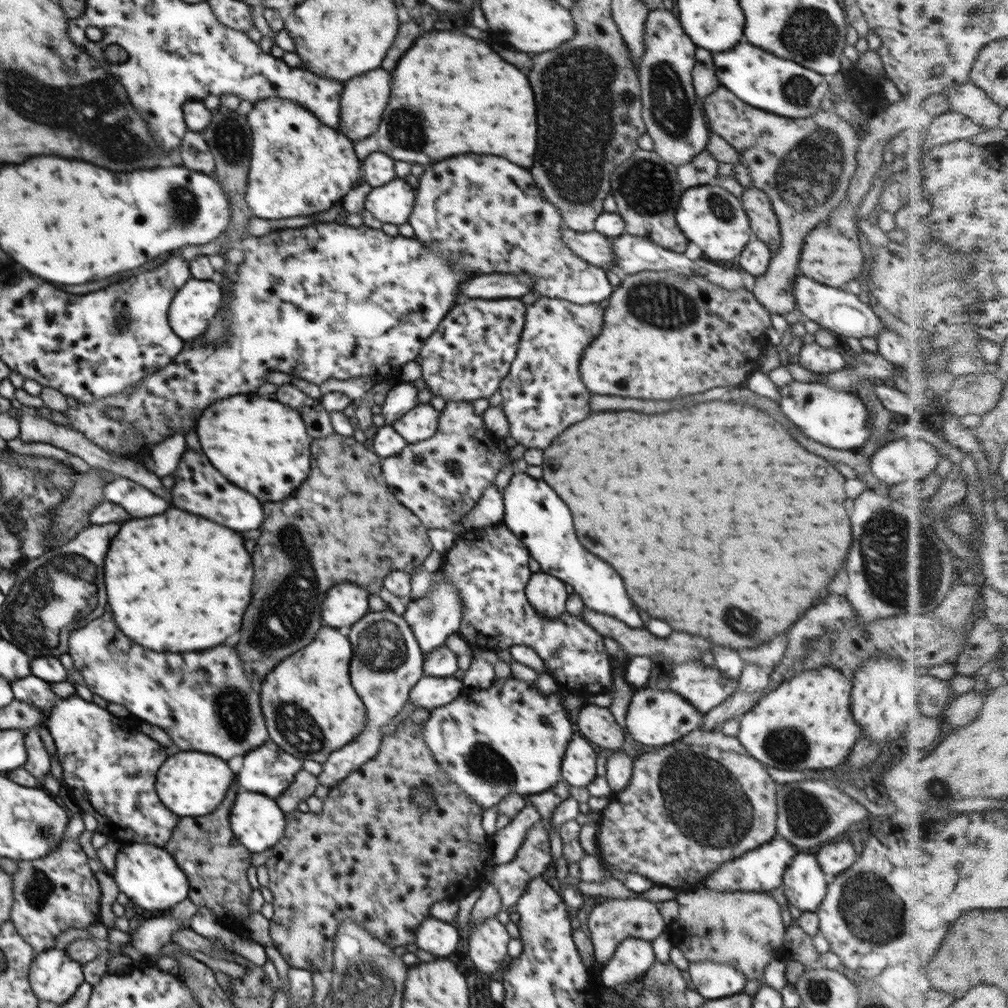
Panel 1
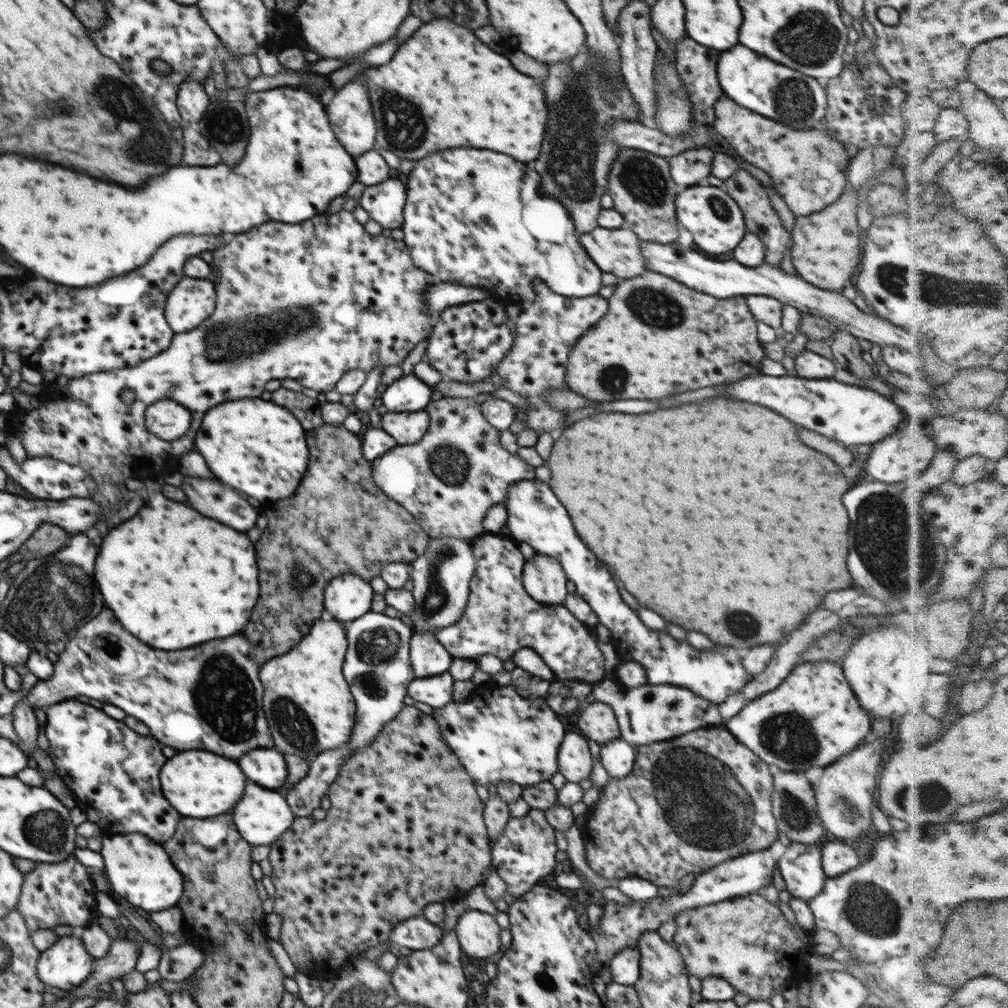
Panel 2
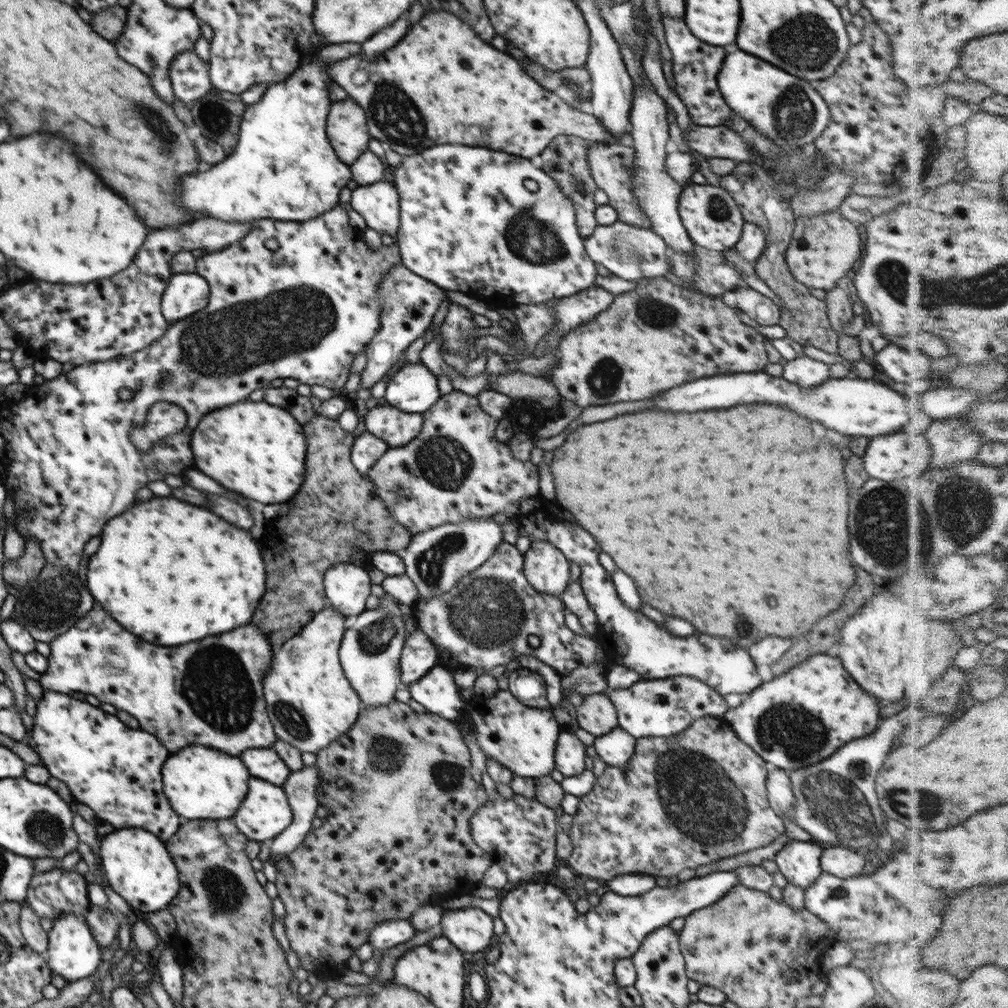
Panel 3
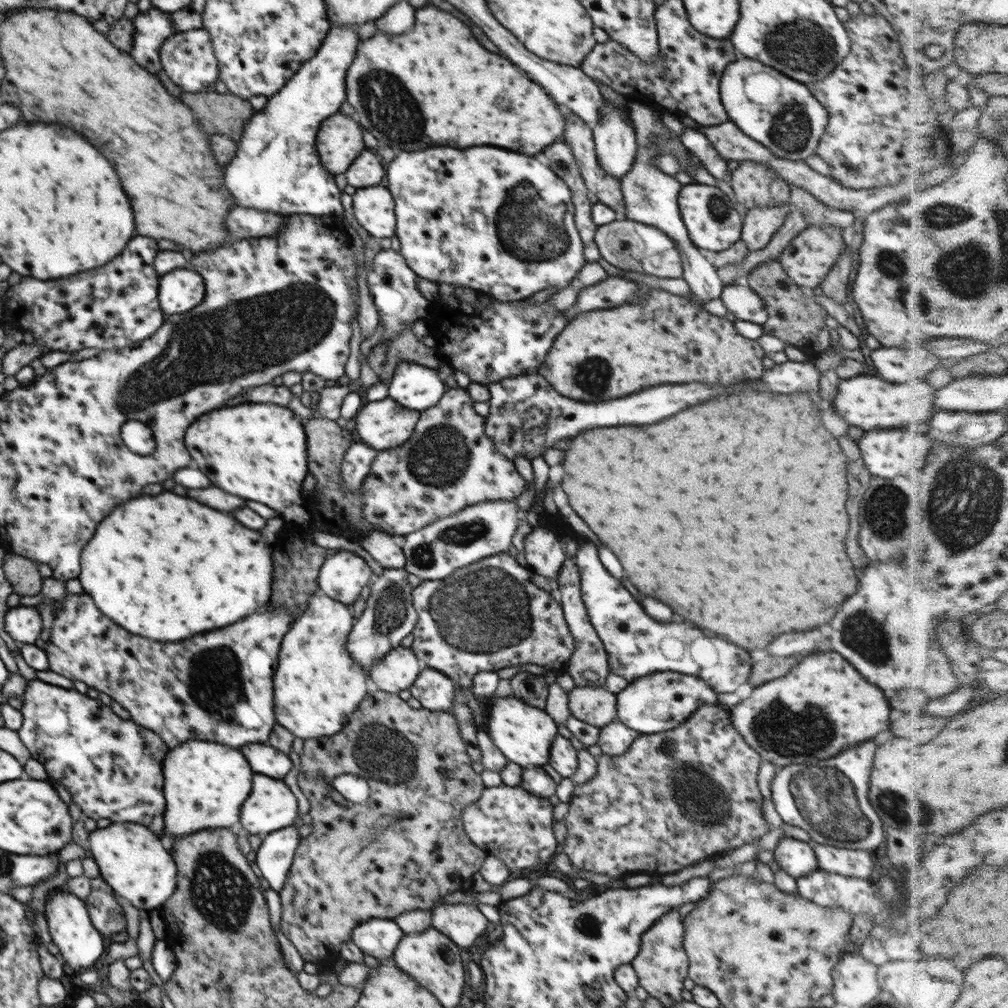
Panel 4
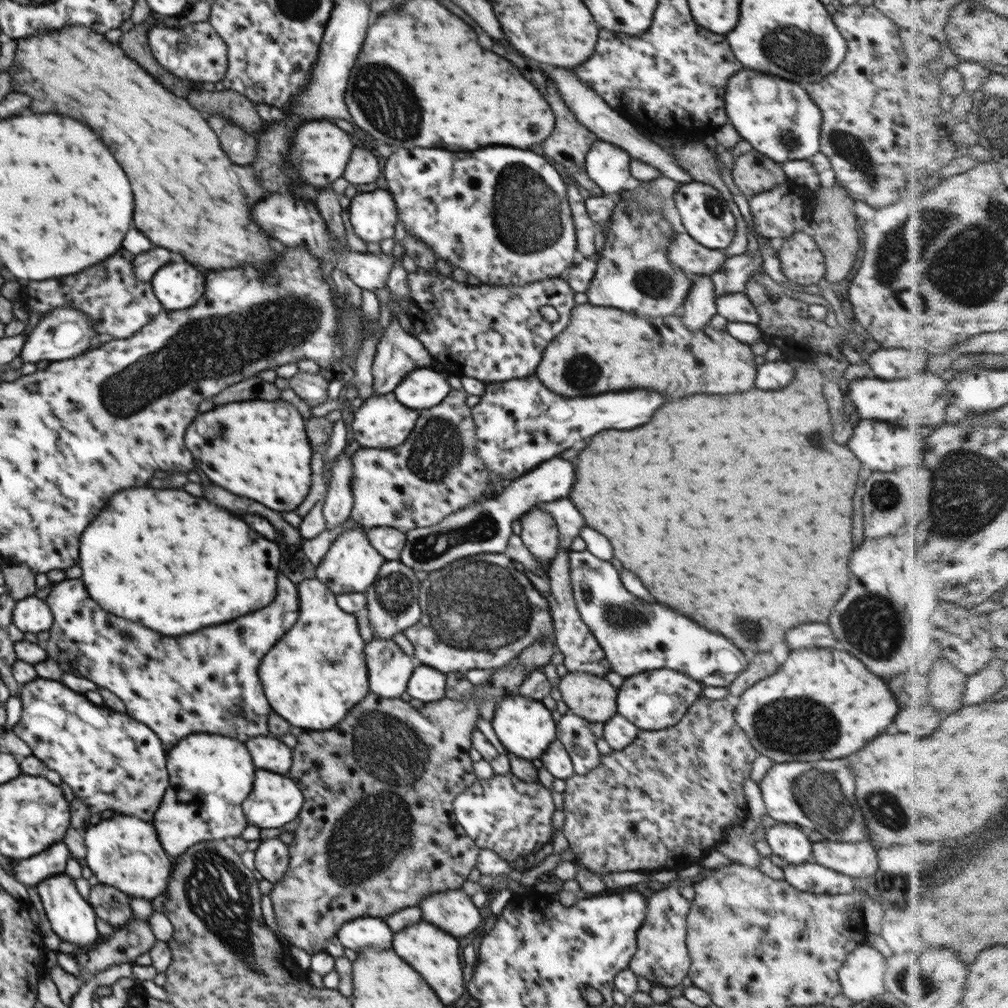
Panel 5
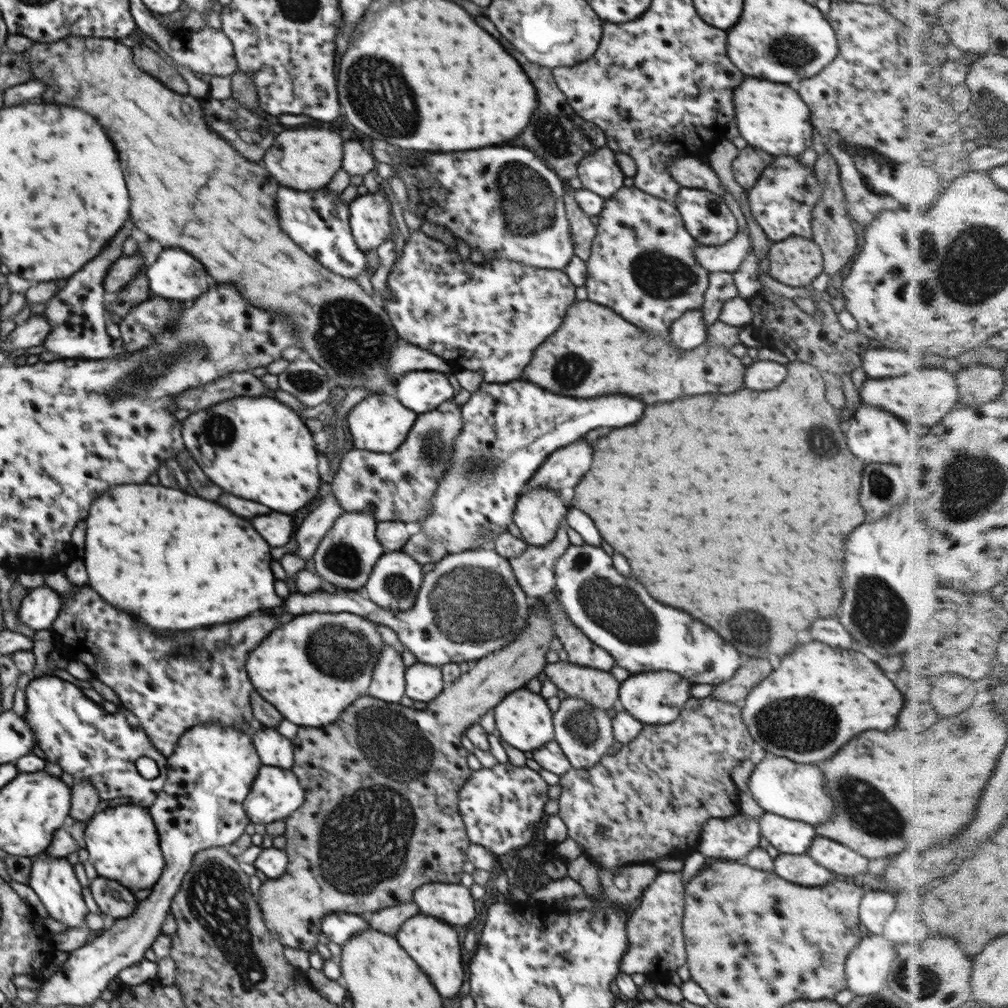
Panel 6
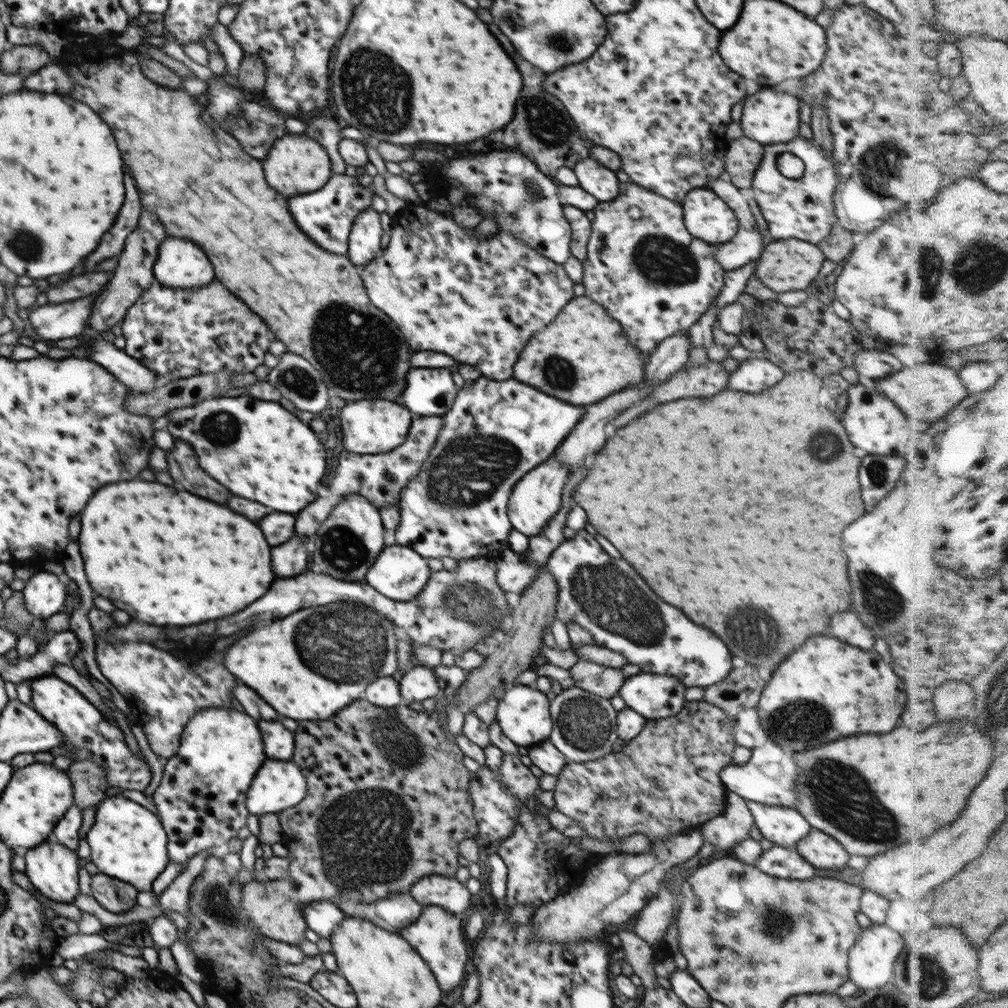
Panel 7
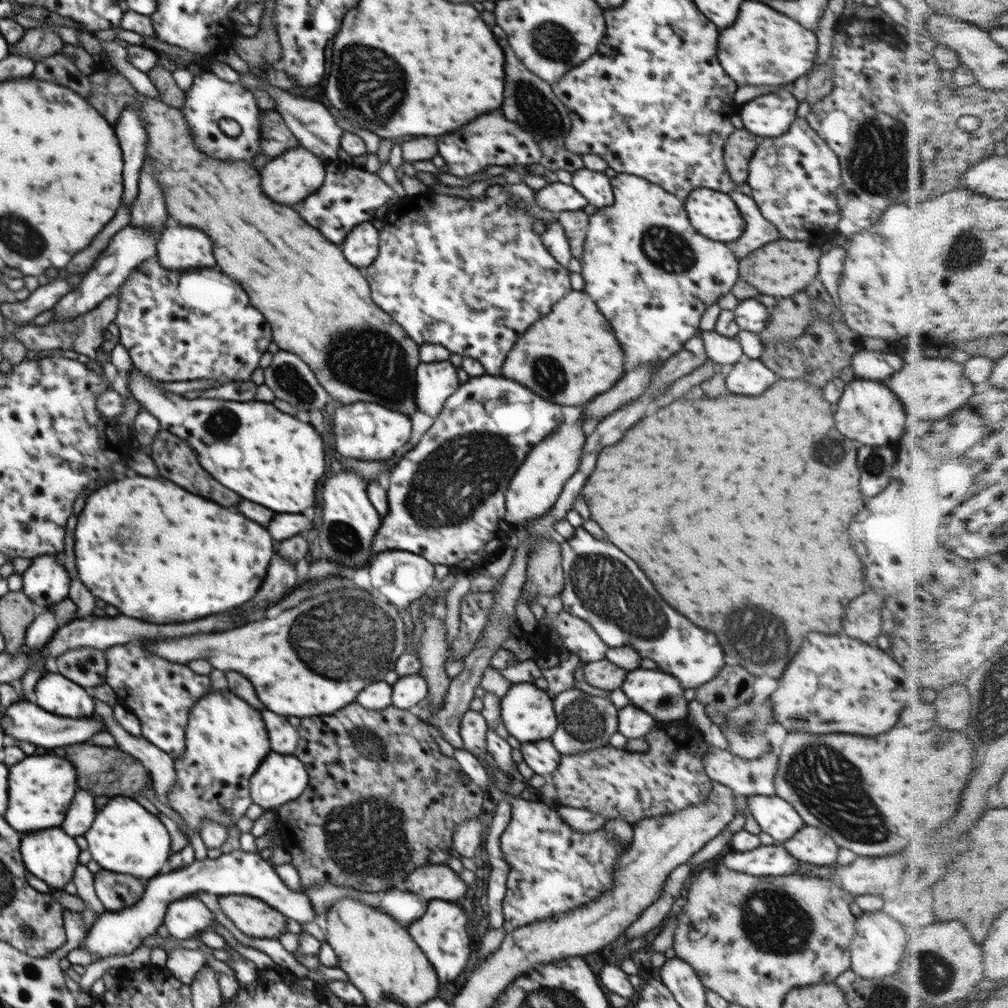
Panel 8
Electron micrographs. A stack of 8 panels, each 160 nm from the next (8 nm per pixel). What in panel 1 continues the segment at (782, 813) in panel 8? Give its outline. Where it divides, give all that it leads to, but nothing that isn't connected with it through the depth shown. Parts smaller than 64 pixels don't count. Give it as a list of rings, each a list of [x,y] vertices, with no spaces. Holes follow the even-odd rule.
[[[798,850],[783,876],[782,888],[784,888],[787,902],[796,906],[798,910],[815,912],[826,896],[829,879],[822,872],[818,861],[812,854],[800,854],[800,850]]]

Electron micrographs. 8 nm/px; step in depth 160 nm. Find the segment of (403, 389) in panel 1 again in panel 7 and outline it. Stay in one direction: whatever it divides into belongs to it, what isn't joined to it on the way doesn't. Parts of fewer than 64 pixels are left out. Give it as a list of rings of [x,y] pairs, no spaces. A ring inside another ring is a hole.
[[[412,368],[406,382],[402,404],[422,417],[446,414],[459,391],[448,368]]]

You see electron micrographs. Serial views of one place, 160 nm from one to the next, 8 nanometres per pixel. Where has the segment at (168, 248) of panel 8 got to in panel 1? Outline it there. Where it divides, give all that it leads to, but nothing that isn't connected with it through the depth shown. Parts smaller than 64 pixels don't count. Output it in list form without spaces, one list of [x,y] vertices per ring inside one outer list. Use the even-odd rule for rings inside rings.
[[[190,277],[172,299],[168,311],[172,330],[186,342],[203,335],[220,310],[222,297],[218,278],[198,280]]]

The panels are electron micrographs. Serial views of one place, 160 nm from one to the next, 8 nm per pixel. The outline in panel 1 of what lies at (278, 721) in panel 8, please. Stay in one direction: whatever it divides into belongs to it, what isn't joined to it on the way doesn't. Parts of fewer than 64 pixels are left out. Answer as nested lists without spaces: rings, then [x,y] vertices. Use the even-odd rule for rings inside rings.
[[[270,738],[248,751],[238,772],[238,782],[246,791],[278,798],[303,769],[302,761],[280,749]]]

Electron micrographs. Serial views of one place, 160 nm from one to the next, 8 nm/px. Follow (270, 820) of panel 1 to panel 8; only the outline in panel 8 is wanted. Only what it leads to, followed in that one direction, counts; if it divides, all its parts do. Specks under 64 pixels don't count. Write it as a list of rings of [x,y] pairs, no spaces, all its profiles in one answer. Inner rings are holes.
[[[270,751],[250,779],[252,802],[265,811],[296,801],[309,783],[303,762],[295,755]]]

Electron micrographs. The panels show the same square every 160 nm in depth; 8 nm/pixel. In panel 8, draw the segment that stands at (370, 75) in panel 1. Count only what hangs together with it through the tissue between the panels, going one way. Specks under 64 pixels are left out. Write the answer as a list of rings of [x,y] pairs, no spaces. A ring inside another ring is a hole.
[[[299,144],[295,149],[284,151],[280,156],[274,157],[272,162],[264,166],[260,174],[262,174],[264,194],[268,194],[274,202],[282,202],[282,204],[286,202],[292,206],[314,194],[323,185],[325,172],[324,160]]]

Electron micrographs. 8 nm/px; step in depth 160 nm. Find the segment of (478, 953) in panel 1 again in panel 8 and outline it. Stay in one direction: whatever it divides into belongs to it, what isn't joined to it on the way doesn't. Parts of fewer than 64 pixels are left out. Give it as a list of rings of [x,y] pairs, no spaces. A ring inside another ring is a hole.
[[[427,864],[413,870],[405,878],[405,885],[406,891],[428,902],[438,899],[460,903],[467,889],[459,874],[444,864]]]

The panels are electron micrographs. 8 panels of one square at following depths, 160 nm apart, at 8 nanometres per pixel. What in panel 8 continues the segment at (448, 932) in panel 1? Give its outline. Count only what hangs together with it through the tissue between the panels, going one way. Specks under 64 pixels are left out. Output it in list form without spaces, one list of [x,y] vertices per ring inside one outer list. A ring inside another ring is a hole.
[[[240,848],[228,854],[222,853],[216,859],[195,860],[184,868],[165,870],[154,878],[150,878],[145,882],[144,894],[130,908],[106,911],[97,917],[79,949],[88,950],[96,960],[130,955],[147,937],[156,935],[158,927],[163,924],[168,905],[198,890],[216,896],[247,894],[263,900],[287,918],[292,918],[298,923],[316,921],[322,924],[322,920],[319,921],[321,917],[317,918],[317,912],[313,909],[313,904],[306,892],[292,892],[280,880],[274,865],[269,860],[263,860],[258,852],[246,852]]]

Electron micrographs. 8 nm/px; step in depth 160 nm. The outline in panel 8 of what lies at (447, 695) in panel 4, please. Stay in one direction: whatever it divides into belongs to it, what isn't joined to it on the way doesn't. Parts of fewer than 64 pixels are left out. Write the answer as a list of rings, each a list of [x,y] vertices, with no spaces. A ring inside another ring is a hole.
[[[420,672],[399,677],[392,688],[392,705],[404,710],[416,710],[416,704],[424,700],[428,692],[426,679]]]

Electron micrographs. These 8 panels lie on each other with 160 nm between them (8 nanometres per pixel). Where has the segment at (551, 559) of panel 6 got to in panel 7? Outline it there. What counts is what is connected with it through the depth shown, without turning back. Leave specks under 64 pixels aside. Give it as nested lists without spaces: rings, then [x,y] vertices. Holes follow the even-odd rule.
[[[508,547],[497,558],[496,582],[506,592],[522,594],[532,581],[540,575],[543,565],[525,561],[521,553],[515,553]]]

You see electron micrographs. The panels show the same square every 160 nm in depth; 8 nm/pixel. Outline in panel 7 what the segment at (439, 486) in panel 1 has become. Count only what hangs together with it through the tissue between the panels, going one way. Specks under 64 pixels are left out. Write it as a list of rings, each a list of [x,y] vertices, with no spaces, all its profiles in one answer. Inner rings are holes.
[[[443,415],[416,418],[411,422],[406,442],[396,447],[395,450],[385,454],[342,452],[338,472],[336,472],[335,478],[330,484],[330,496],[328,498],[318,498],[316,502],[306,506],[296,516],[296,534],[303,539],[313,536],[318,527],[332,513],[332,509],[349,494],[359,494],[367,498],[376,509],[398,507],[402,489],[420,473],[420,467],[428,459],[428,455],[434,448],[434,443],[436,443],[443,425]]]

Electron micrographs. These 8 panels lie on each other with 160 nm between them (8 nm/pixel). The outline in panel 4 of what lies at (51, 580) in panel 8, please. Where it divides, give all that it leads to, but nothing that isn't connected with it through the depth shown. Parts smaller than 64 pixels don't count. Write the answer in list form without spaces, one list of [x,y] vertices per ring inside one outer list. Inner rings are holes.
[[[19,604],[5,615],[5,631],[17,644],[35,644],[40,638],[42,621],[34,606]]]

